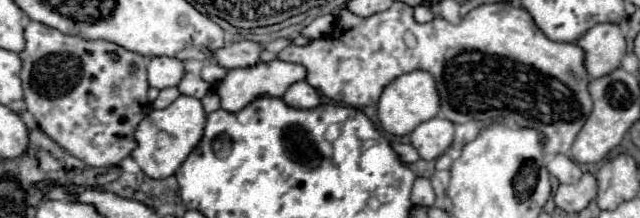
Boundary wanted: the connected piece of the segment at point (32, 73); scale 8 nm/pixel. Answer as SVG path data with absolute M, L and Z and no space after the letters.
M34 20L26 24L24 38L26 46L20 52L20 80L24 88L26 108L36 116L40 130L46 132L62 150L66 150L68 154L72 154L88 166L118 166L118 162L130 156L130 152L134 150L134 128L150 110L146 80L148 58L130 50L122 50L122 46L114 46L114 42L68 36Z

